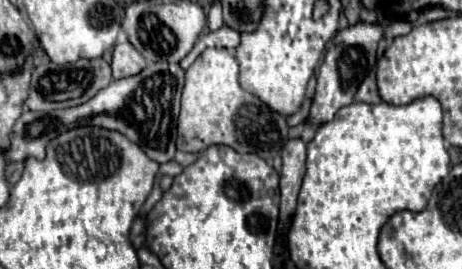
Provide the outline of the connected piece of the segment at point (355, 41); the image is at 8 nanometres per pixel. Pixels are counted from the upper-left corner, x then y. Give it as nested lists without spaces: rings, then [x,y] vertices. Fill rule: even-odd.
[[[393,22],[389,26],[381,24],[355,24],[345,30],[339,30],[337,36],[331,42],[331,48],[327,50],[321,66],[319,66],[319,76],[317,76],[317,86],[315,86],[315,96],[311,102],[309,110],[309,122],[311,124],[325,124],[331,122],[335,112],[355,100],[355,92],[363,78],[369,74],[369,70],[377,62],[377,44],[381,38],[395,38],[401,34],[407,34],[411,30],[409,22]]]

